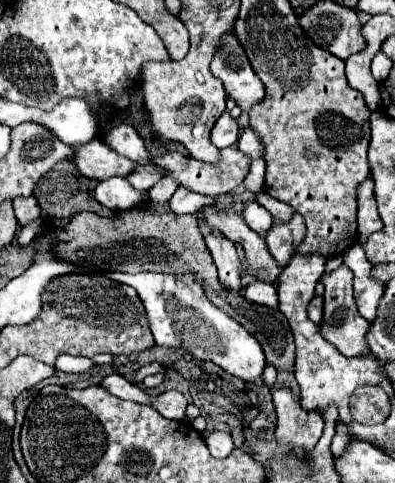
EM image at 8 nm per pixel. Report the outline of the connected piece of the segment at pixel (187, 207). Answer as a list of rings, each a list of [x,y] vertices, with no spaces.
[[[178,187],[176,193],[172,195],[170,201],[170,211],[174,215],[186,215],[186,213],[198,213],[198,209],[202,209],[202,205],[212,205],[214,199],[200,195],[200,193],[190,193],[184,187]]]

